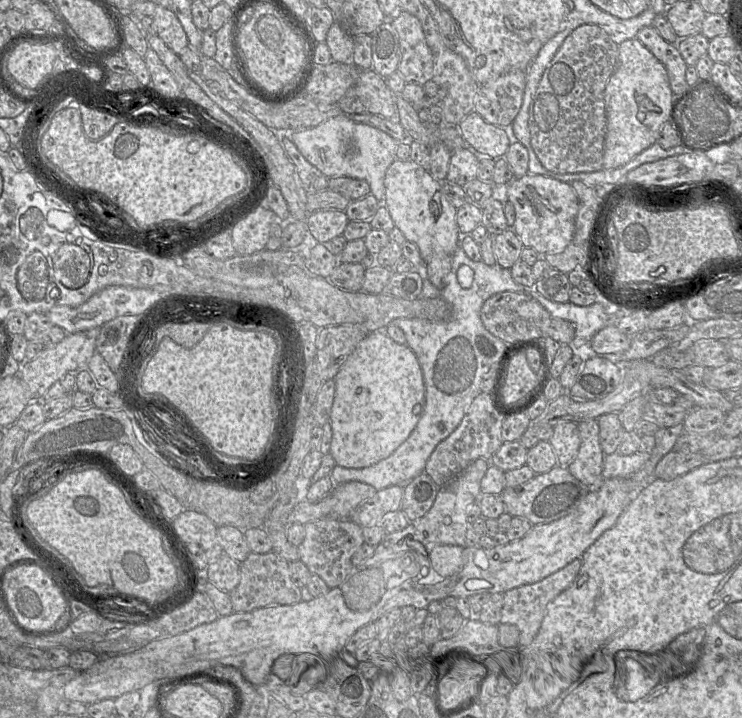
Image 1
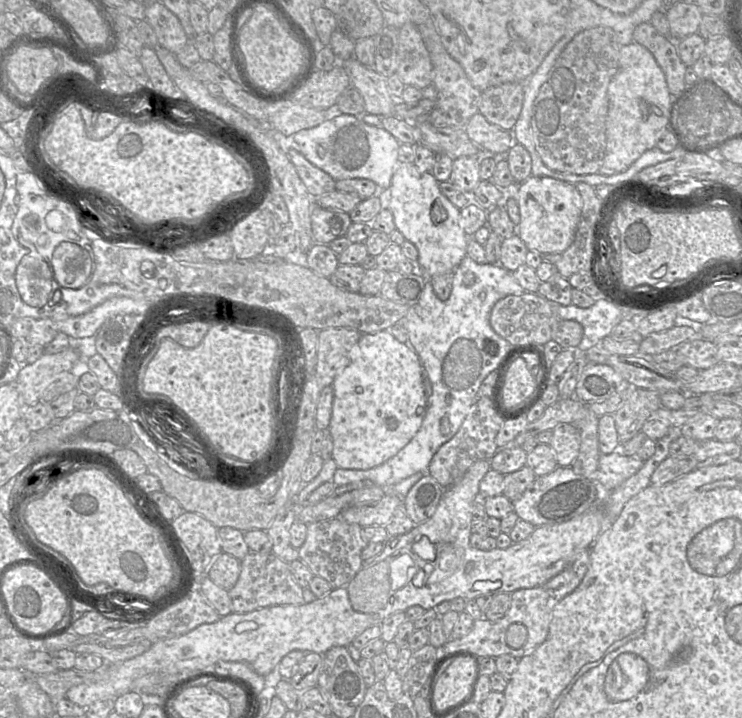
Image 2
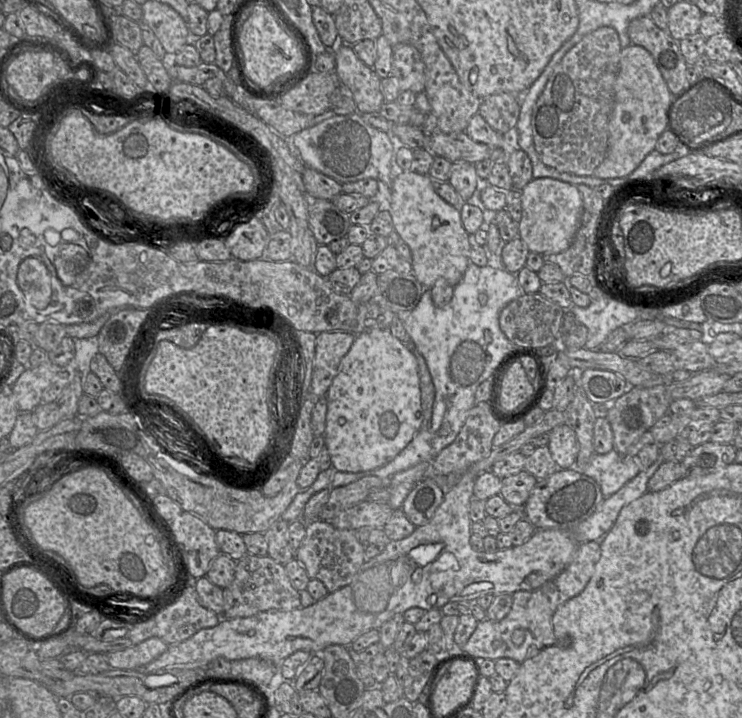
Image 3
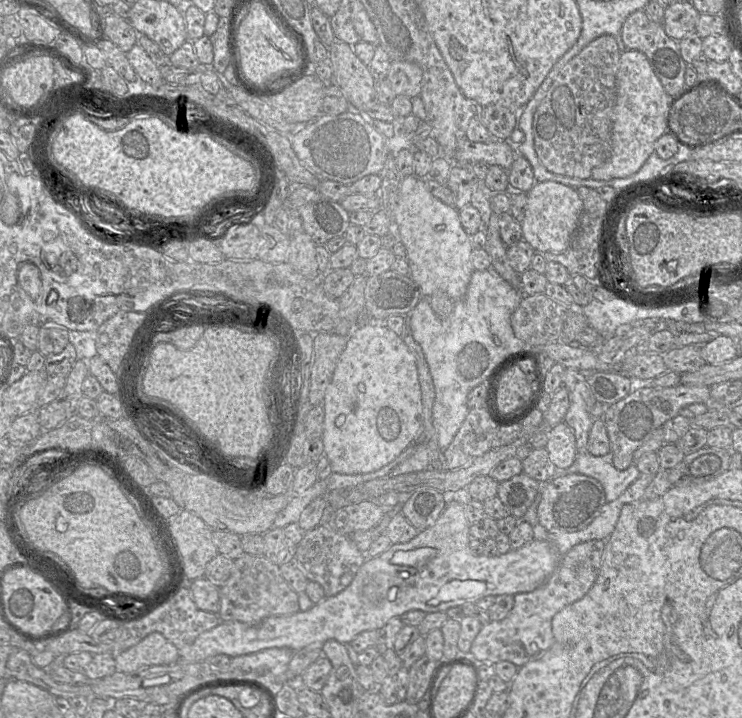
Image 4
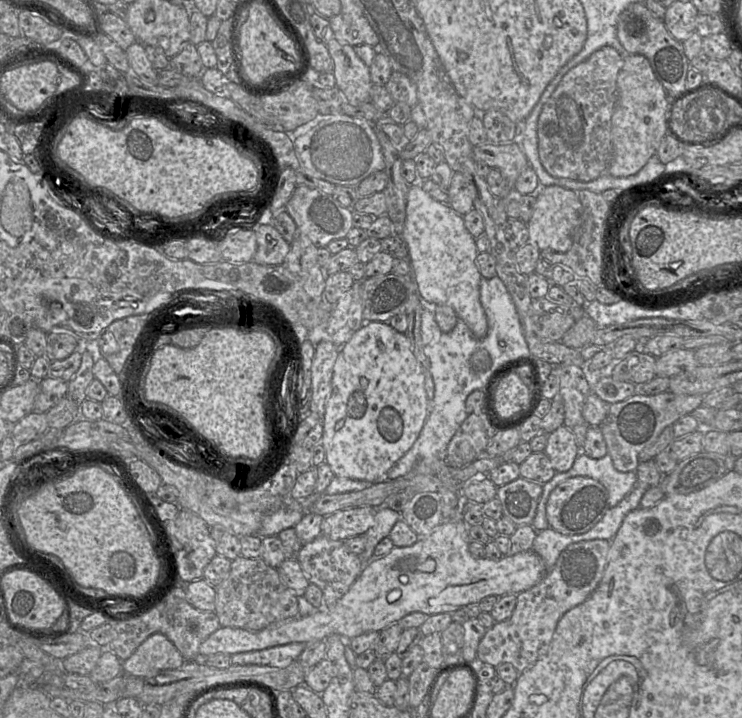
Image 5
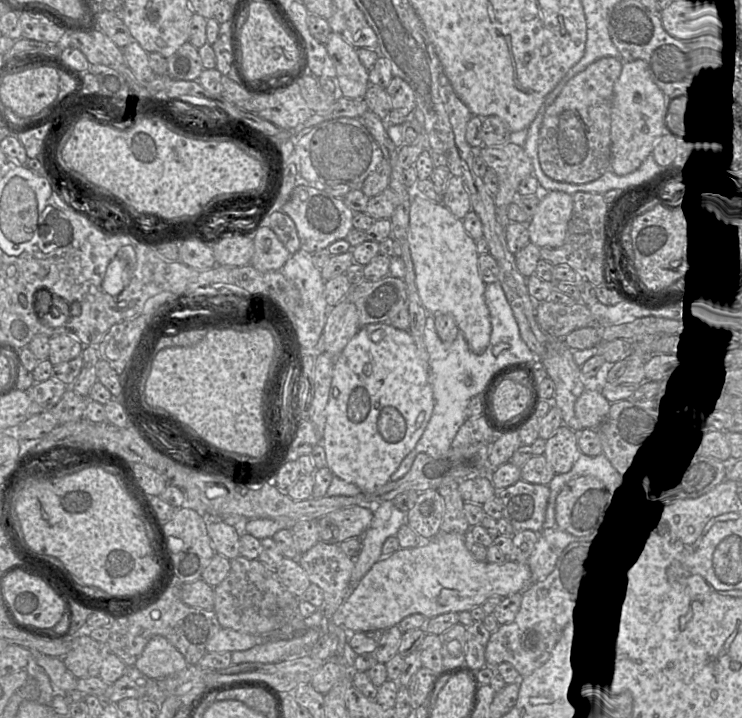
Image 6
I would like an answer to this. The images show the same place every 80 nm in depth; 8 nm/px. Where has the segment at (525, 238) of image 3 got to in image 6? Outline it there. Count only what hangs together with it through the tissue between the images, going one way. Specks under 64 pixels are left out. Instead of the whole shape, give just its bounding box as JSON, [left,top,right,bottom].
[526,191,572,248]

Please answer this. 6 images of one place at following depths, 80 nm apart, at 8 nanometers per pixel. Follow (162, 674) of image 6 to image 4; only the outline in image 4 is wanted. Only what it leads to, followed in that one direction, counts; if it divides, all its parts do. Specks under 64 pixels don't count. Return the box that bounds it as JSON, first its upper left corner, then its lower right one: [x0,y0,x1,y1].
[115,632,180,672]

